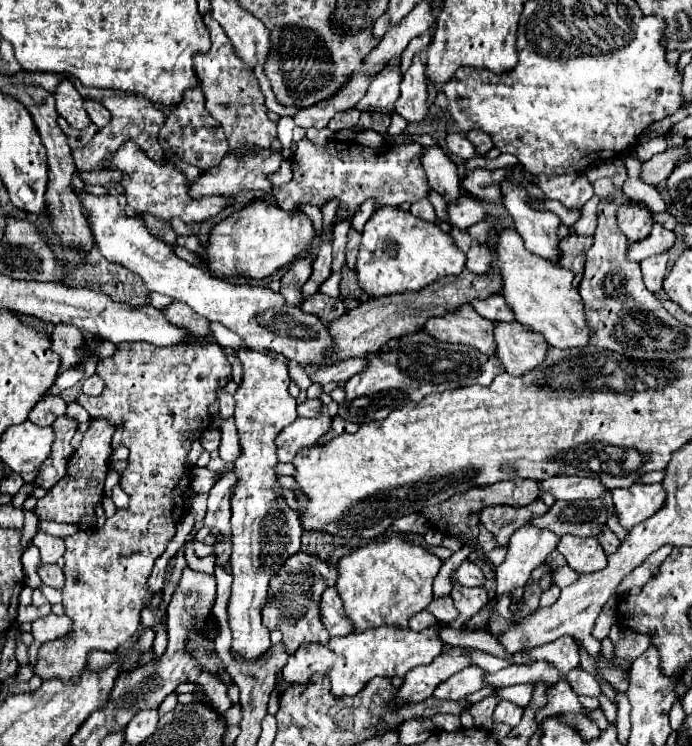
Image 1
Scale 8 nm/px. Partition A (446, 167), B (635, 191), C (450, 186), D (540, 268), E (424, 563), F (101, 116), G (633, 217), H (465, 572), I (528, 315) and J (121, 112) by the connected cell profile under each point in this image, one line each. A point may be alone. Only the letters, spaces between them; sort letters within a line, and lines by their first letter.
A C
B
D I
E
F
G
H
J

